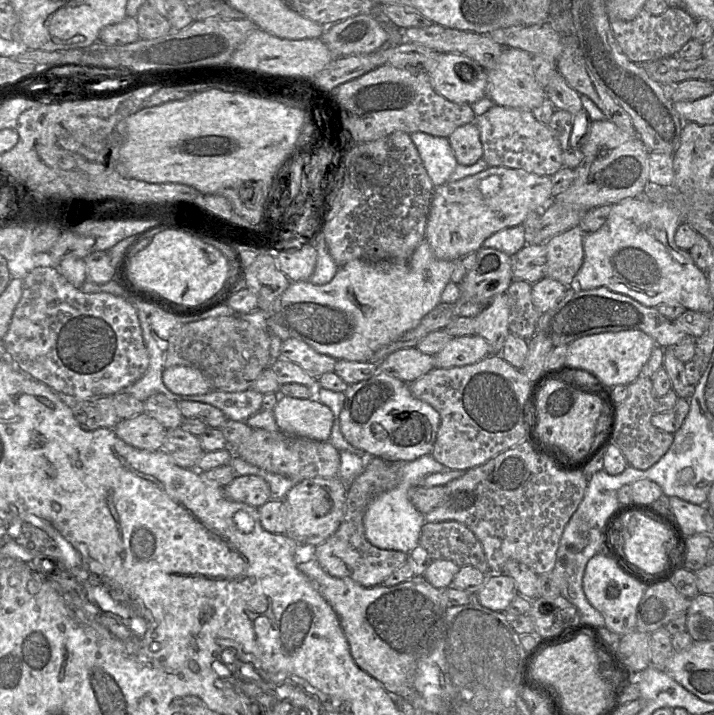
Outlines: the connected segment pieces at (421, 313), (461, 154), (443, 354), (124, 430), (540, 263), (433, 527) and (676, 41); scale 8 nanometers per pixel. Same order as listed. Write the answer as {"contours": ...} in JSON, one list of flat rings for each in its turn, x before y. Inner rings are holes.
{"contours":[[[424,239,404,261,370,262,356,259,339,267,334,278,325,285,314,285,310,281,291,282,271,309,264,313,285,328,290,338,305,342,320,354,335,360,368,362,377,350,416,327,441,303,442,292,451,281,457,261,436,258,428,241]],[[476,122,458,127,447,139,458,164,471,166,483,157,483,147]],[[479,335,453,337,434,355,435,368,471,365,491,355,487,341]],[[143,412,120,420,114,431,121,440,135,448,156,451,162,449,167,429]],[[526,244,511,258,513,280,524,280,534,284,545,276,545,244]],[[426,522,421,529,419,545,428,552,432,560,449,560,459,567,473,566,486,575,492,573,480,541,460,522]],[[668,8,663,14,654,16,642,9,630,21,608,15,611,30,622,53,633,63,654,61,674,56,693,37,696,19,685,9]]]}

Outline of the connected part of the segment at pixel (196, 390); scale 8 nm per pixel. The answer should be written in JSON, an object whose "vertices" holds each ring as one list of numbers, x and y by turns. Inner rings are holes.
{"vertices":[[172,366,163,371,163,383,178,395,203,395,213,390,205,374,192,366]]}

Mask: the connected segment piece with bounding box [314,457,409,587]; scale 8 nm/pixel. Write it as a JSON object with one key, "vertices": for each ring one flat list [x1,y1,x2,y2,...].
{"vertices":[[370,457,366,466,348,486,345,513,338,529,327,540,316,546,314,558,331,576,350,578,364,587,381,585,398,567,409,558,409,554,377,548,365,536,364,516,370,503,380,494,391,490,401,481,401,465,390,464]]}

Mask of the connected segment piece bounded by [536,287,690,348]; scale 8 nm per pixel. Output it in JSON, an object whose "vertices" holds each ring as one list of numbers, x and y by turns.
{"vertices":[[607,287,581,291,568,288,558,304,541,315,536,333,544,334,554,346,560,346,569,345,583,336,633,329,648,334,654,339,656,345,662,348,674,347,686,337,690,337,677,326,674,320,660,314,656,307,644,306,635,299,611,291]]}

